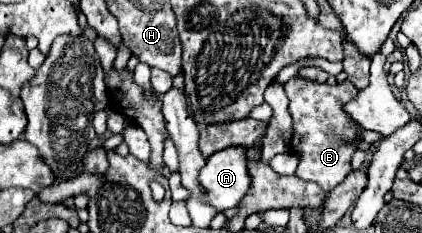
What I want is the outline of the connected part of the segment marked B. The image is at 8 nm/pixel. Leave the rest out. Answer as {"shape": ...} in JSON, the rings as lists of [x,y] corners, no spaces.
{"shape":[[[293,77],[285,83],[285,93],[289,97],[289,113],[293,119],[291,149],[299,157],[297,175],[307,181],[315,181],[325,191],[331,191],[345,175],[351,171],[351,157],[363,143],[359,125],[345,113],[345,103],[357,97],[359,89],[351,81],[337,85],[317,83],[311,79]]]}

